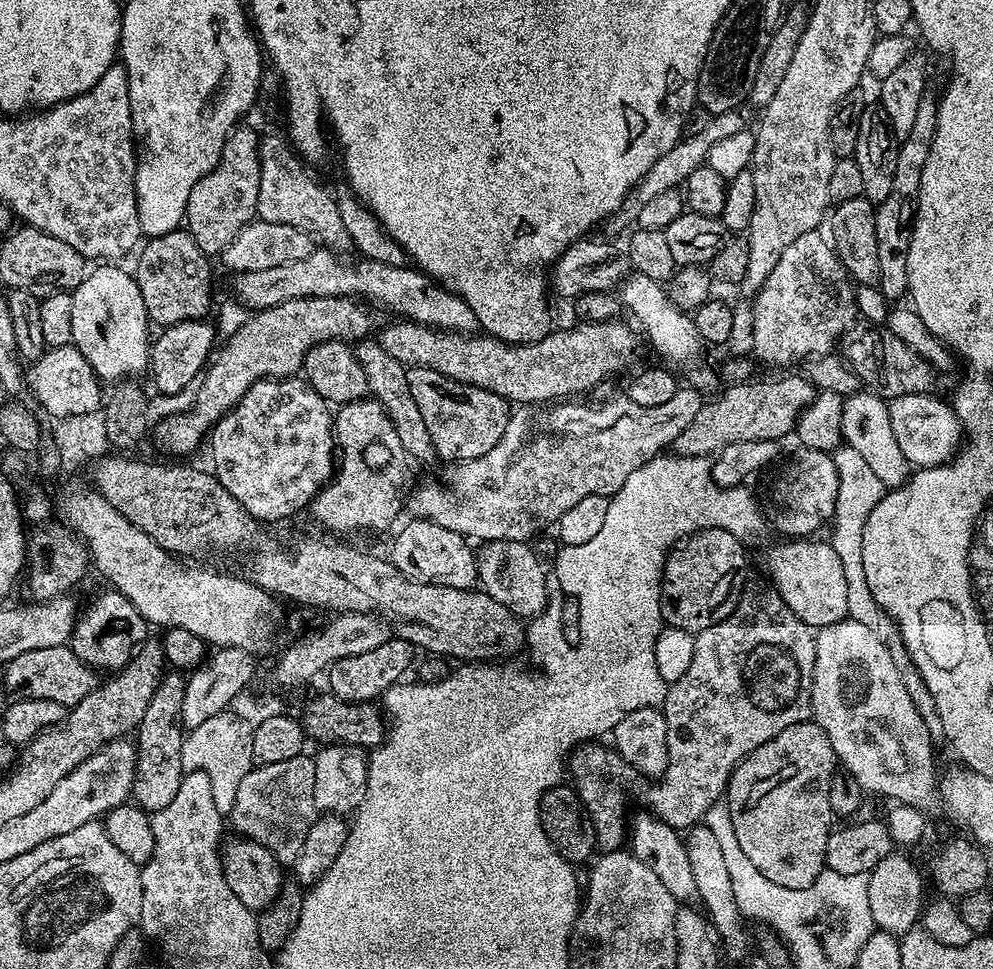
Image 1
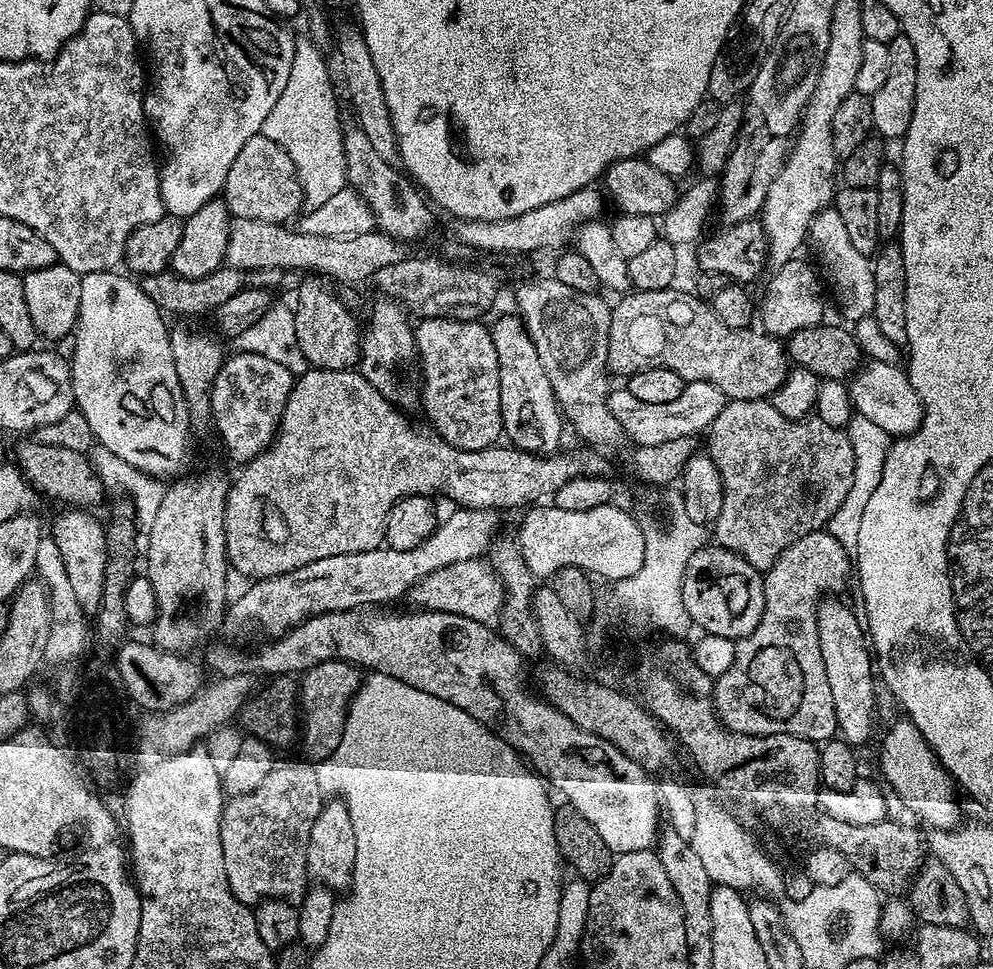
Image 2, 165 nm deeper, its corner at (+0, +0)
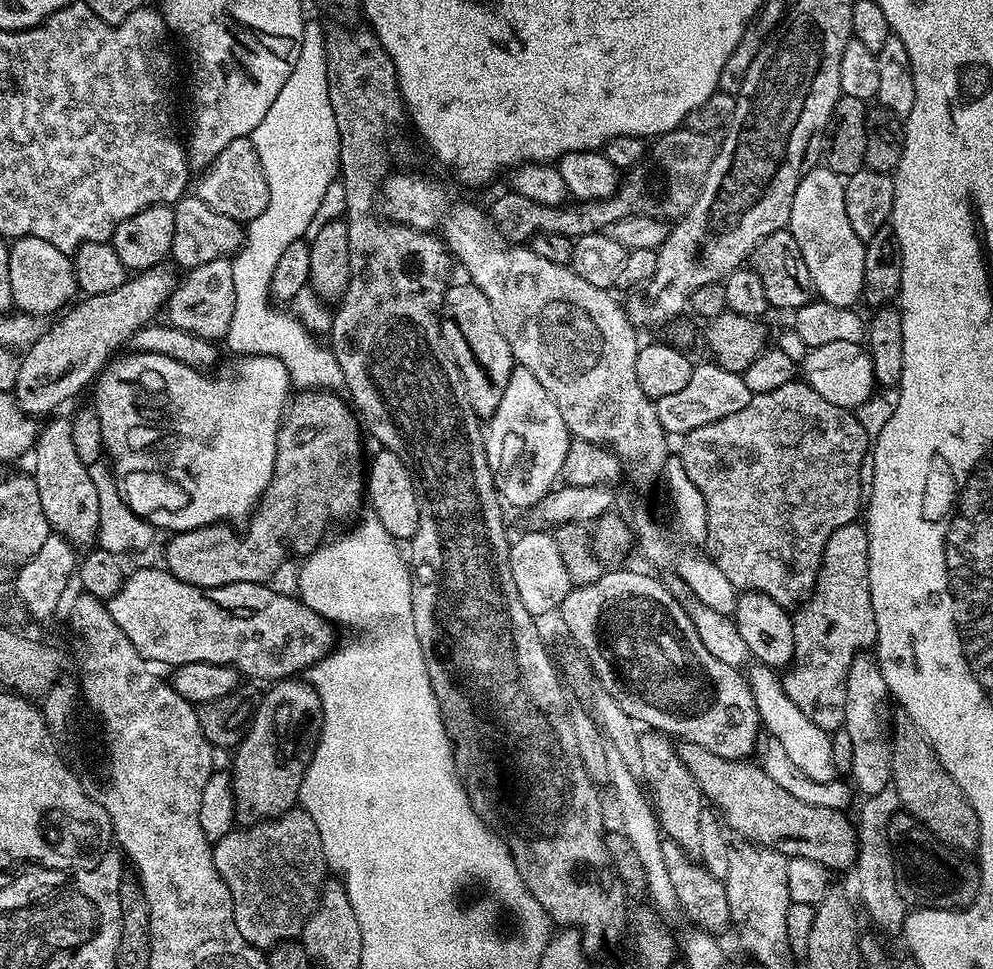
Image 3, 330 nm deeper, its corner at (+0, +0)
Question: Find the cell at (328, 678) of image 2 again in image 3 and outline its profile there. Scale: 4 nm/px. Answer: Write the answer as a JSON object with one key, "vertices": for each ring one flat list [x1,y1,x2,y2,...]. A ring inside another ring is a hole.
{"vertices":[[289,678,277,680,269,688,264,701,255,705,248,730,231,753,232,793,240,826,276,820,297,807,302,778,320,735,320,699,311,684]]}

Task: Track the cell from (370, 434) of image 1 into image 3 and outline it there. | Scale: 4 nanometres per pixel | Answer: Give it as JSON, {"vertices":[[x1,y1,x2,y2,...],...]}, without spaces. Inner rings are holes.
{"vertices":[[304,390,299,395,291,401,284,422,280,425,274,474,247,521,248,533,241,540,232,532,223,532,220,526,175,533,164,548,162,561,171,576,199,588,217,588,238,582,263,584,271,581,271,576,283,566,284,548,299,558,307,557,308,553,320,547,325,539,324,531,335,520,350,515,359,506,362,488,356,485,355,478,348,473,348,455,356,448,357,424,349,405,345,401,344,405,336,394,328,390]]}

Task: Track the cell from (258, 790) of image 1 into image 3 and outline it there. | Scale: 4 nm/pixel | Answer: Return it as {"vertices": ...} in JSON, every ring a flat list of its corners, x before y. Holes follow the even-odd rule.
{"vertices":[[293,810,276,820,266,820,263,824,253,824,227,832,221,840,212,844,212,857,218,874,230,890,238,934,242,934,246,942,267,950,275,944,292,942,299,937,306,922,314,914,316,905,320,903,320,892,326,883,326,861,318,826,314,826,307,812]]}

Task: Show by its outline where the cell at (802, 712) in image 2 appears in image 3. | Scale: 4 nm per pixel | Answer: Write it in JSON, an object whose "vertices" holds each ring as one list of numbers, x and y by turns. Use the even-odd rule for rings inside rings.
{"vertices":[[853,522,830,534,816,587,800,610,792,622,796,655,789,676,783,677,783,689,806,718,831,734,844,727,846,678,852,661,876,643,868,581,868,529,863,523]]}

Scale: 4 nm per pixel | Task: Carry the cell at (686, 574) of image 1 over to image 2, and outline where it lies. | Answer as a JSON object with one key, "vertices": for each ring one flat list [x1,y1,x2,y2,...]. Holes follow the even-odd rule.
{"vertices":[[715,542,705,543,703,546,696,549,695,552,690,554,690,562,686,562,686,574,682,578,682,606,686,608,686,614,689,621,693,625,696,624,701,628,701,633,708,633,710,635,720,635,722,638,738,641,746,634,750,634,754,630,754,626,758,626,758,622,762,618,762,610,764,609,764,577,761,569,750,566,750,562,746,562,746,558,742,558,738,554,734,554,730,550,721,548,719,544]]}

